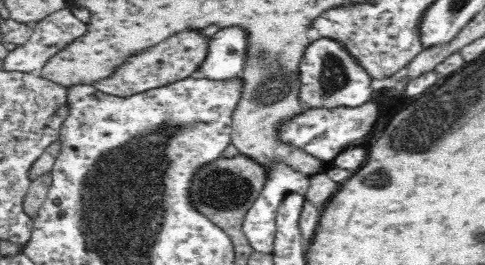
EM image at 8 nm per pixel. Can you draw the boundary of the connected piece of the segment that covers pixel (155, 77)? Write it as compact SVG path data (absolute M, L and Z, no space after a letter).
M185 30L161 41L153 47L141 49L123 59L123 63L110 77L93 83L101 92L118 97L130 97L137 93L171 85L175 81L195 77L199 66L205 61L210 46L210 37L202 30Z

